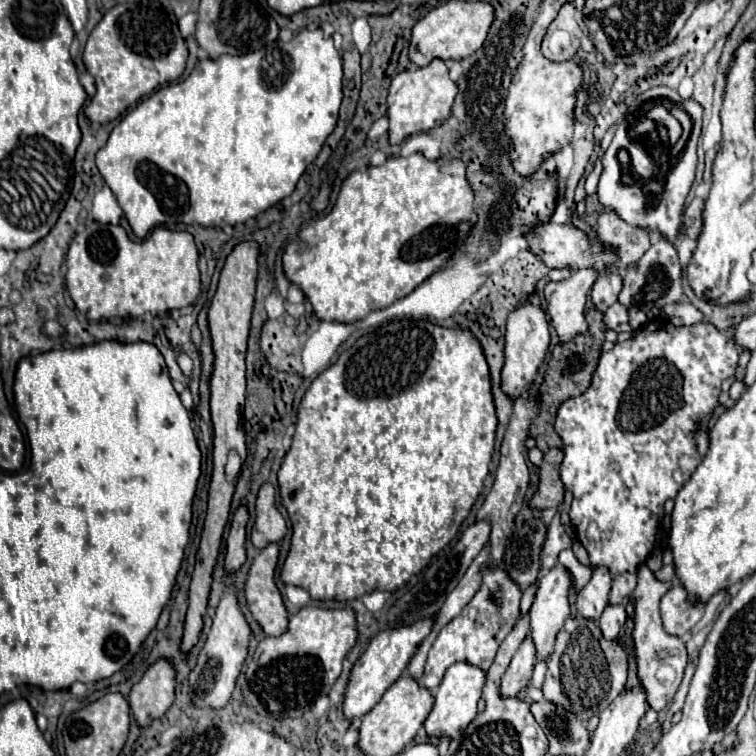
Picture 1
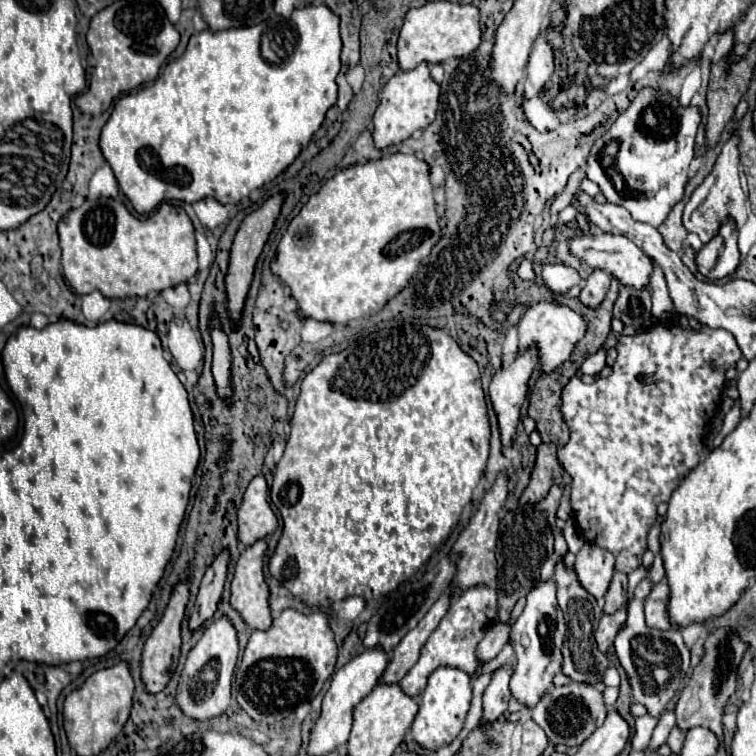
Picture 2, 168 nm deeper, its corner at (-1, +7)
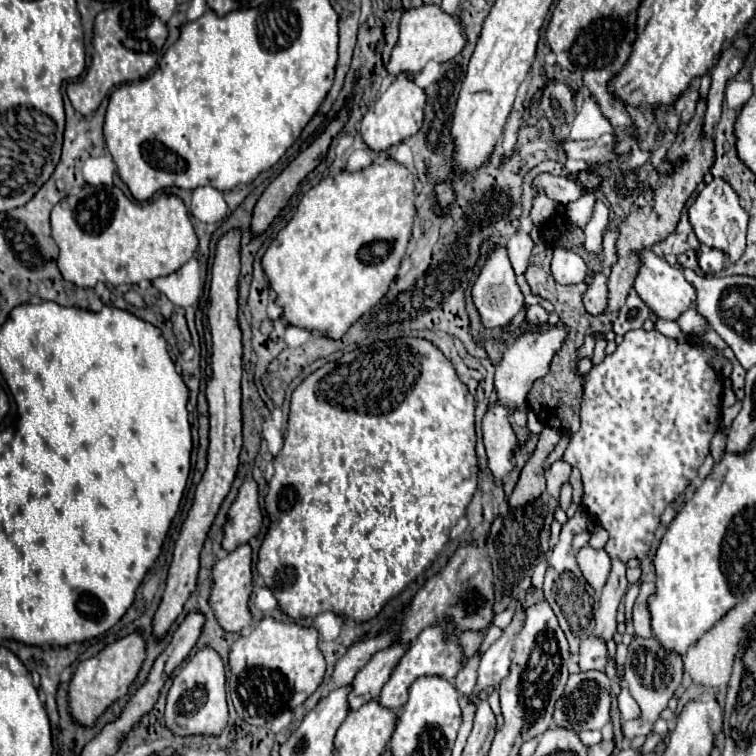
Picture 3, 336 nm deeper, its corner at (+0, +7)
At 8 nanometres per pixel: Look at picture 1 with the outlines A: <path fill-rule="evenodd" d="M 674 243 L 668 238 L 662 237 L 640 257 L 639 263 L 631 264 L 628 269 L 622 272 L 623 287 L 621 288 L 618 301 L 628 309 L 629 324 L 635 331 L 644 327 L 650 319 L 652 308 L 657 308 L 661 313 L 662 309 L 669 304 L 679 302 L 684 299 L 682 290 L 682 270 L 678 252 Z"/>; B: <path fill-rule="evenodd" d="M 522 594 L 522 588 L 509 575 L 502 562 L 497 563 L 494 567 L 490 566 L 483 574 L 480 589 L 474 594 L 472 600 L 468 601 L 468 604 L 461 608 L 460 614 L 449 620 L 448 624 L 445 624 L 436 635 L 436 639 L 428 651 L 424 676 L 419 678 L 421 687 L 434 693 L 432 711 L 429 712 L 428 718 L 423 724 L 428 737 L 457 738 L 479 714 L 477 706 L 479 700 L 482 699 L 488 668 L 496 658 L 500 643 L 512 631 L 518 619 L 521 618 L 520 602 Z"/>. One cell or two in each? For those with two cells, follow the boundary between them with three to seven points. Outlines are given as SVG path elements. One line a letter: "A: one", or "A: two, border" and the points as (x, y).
A: one
B: two, border (487, 670), (465, 660), (456, 661), (443, 674), (434, 694)

